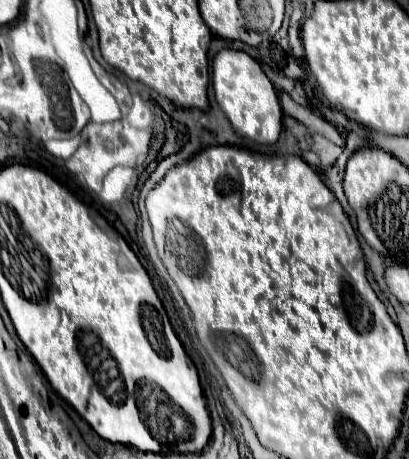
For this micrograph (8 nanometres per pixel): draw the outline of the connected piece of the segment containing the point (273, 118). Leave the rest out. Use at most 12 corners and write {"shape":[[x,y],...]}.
{"shape":[[221,49],[213,89],[237,135],[277,143],[275,87],[245,51]]}

